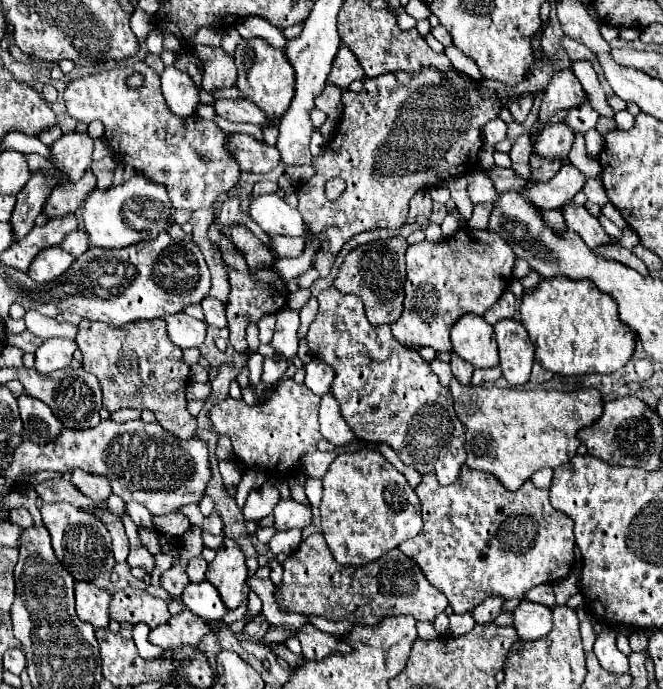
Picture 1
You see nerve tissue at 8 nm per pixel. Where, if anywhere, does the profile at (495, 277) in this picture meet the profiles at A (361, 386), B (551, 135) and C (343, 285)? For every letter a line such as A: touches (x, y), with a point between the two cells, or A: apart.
A: touches (399, 341)
B: apart
C: touches (403, 287)

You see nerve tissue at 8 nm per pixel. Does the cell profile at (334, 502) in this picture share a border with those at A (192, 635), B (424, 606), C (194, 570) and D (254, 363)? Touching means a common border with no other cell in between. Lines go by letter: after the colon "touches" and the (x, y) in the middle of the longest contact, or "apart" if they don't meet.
A: apart
B: touches (351, 564)
C: apart
D: apart

